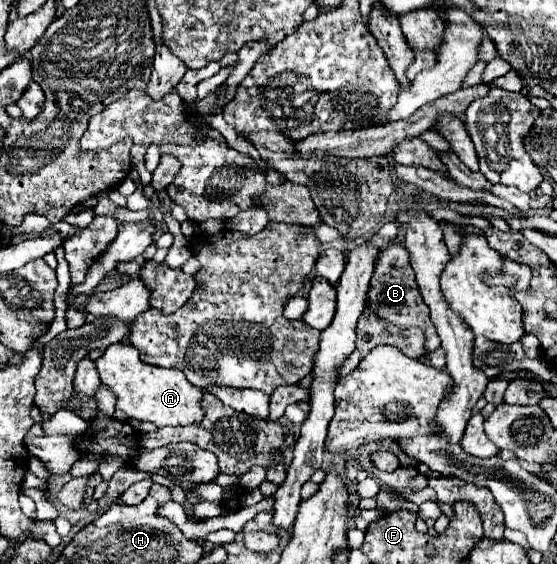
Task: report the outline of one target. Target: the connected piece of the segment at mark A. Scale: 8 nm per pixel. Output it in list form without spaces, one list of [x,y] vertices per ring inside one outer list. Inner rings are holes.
[[[113,343],[95,363],[101,383],[113,389],[113,393],[117,395],[117,409],[121,409],[127,417],[151,421],[157,427],[193,425],[203,419],[203,407],[201,407],[203,391],[199,387],[193,387],[181,371],[145,365],[139,359],[139,353],[133,345]]]

